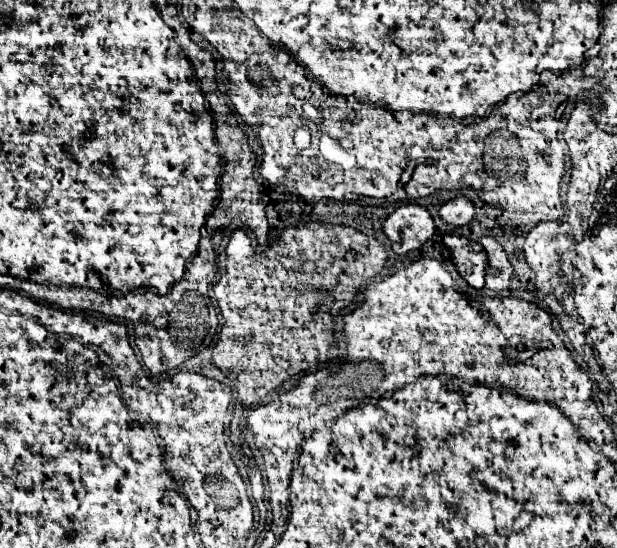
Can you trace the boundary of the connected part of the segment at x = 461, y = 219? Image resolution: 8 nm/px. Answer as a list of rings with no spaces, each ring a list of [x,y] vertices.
[[[456,196],[456,198],[448,200],[448,202],[444,202],[442,208],[440,208],[442,220],[452,224],[452,226],[468,224],[474,218],[474,214],[476,214],[476,206],[466,196]]]

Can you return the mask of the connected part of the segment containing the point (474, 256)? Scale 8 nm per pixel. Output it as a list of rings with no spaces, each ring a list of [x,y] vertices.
[[[444,234],[442,242],[450,250],[452,260],[454,260],[460,276],[472,288],[482,288],[484,276],[486,276],[486,270],[488,270],[484,248],[478,242],[468,240],[464,236],[458,236],[458,234]]]

